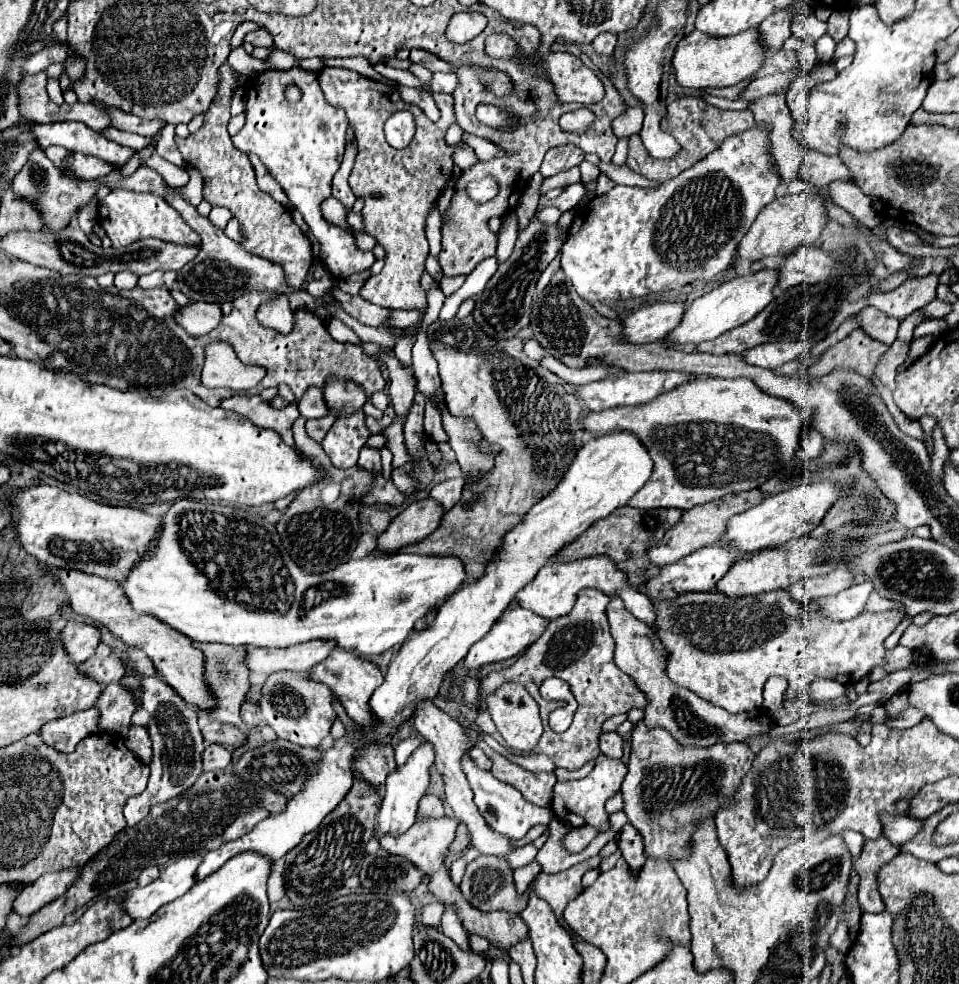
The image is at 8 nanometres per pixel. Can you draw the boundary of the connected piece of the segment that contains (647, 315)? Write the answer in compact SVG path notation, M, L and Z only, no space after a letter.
M657 302L627 316L621 326L621 342L649 344L663 340L683 318L681 302Z

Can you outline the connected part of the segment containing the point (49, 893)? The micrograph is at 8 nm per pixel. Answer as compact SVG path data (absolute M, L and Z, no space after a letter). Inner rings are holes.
M67 868L63 872L45 874L39 880L35 880L33 884L23 886L21 892L19 892L19 896L15 898L15 912L21 918L31 916L41 906L45 906L51 900L63 896L63 892L67 890L67 886L71 886L71 882L77 878L79 872L81 872L81 868L79 870L77 868Z

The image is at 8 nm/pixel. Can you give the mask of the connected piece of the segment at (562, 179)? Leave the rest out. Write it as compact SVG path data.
M571 168L571 170L565 170L565 172L559 172L557 176L551 176L547 180L543 180L543 186L541 186L541 195L544 195L547 190L551 188L565 188L567 184L575 184L581 182L581 176L579 176L579 168Z

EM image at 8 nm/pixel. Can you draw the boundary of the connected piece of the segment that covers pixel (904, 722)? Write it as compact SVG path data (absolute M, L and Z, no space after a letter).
M909 708L909 710L905 710L905 712L901 712L901 714L897 714L895 718L887 718L887 726L891 726L891 728L899 728L899 730L905 730L905 728L913 728L913 726L917 726L921 720L923 720L925 716L923 716L923 712L921 710L917 710L917 708Z

